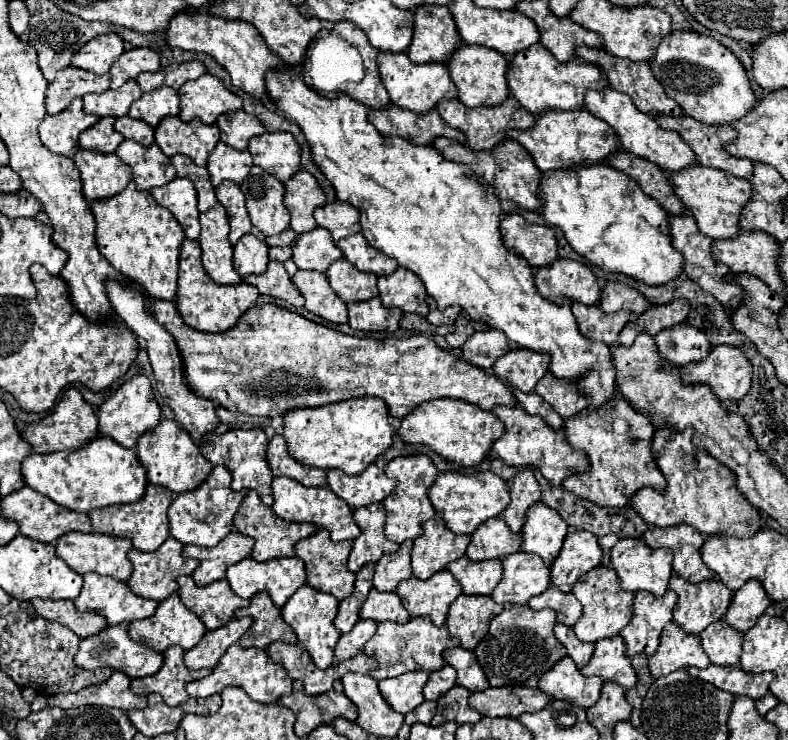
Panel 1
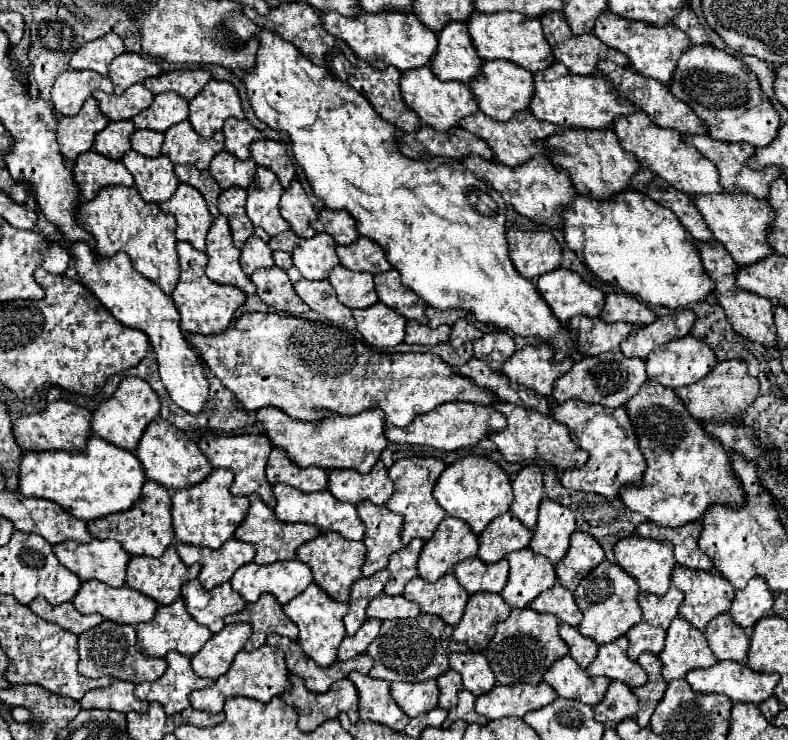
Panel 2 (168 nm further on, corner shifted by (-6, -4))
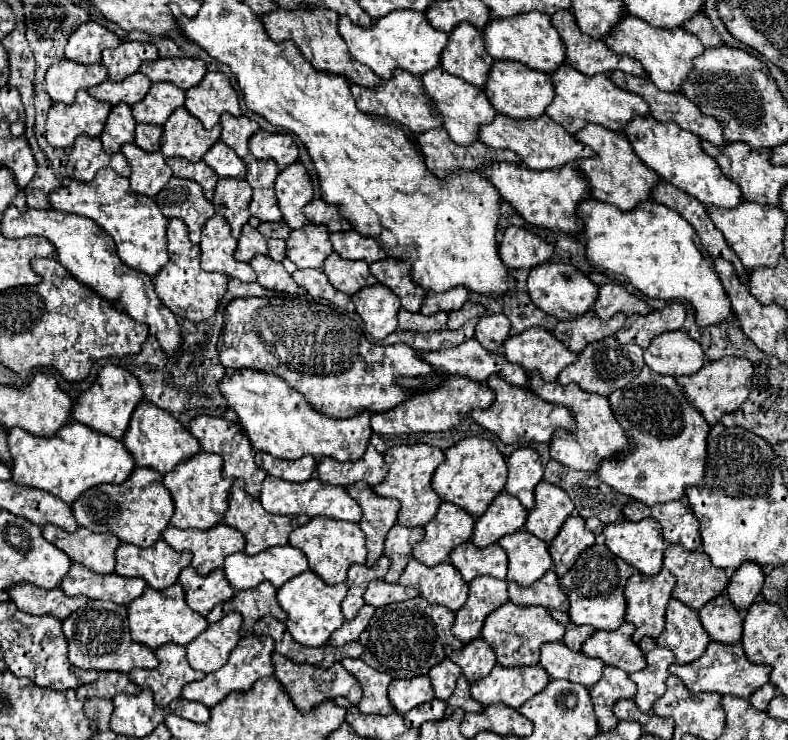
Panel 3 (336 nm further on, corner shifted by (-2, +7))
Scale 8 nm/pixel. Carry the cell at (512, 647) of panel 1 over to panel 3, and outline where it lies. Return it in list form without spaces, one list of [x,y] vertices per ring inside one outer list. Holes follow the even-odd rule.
[[[511,601],[493,611],[483,625],[481,637],[491,645],[497,655],[497,663],[503,667],[525,667],[539,663],[539,647],[549,641],[561,641],[565,629],[557,623],[545,607],[519,607]]]

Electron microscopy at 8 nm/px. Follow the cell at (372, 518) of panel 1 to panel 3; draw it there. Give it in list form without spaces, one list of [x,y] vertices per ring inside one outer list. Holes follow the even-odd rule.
[[[353,483],[347,487],[347,493],[359,503],[363,509],[363,517],[359,521],[361,531],[365,533],[367,539],[367,563],[373,565],[381,555],[383,555],[383,543],[385,535],[391,529],[391,525],[397,523],[397,513],[399,513],[399,501],[391,497],[379,497],[371,491],[367,483]]]

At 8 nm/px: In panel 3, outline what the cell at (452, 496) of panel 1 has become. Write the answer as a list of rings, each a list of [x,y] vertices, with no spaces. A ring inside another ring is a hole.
[[[467,437],[455,443],[453,447],[445,449],[445,461],[437,467],[433,475],[433,489],[441,497],[441,501],[449,501],[477,519],[501,493],[505,479],[507,479],[505,457],[499,453],[495,443],[481,437]]]

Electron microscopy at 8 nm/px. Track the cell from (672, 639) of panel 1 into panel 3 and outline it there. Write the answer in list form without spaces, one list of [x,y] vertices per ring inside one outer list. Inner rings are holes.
[[[671,599],[665,615],[665,631],[657,637],[657,643],[675,653],[675,663],[691,663],[699,659],[709,641],[697,611],[679,599]]]

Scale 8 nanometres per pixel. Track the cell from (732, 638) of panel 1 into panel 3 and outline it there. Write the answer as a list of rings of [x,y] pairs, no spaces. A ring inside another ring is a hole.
[[[727,593],[717,595],[709,603],[705,603],[699,611],[699,617],[713,641],[737,643],[741,639],[743,617],[735,609],[735,605],[731,605],[731,599]]]

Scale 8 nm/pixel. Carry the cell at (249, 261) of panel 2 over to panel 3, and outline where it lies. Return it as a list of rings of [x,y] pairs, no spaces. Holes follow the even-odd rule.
[[[245,225],[241,231],[241,237],[239,237],[239,247],[235,251],[235,259],[251,261],[253,255],[257,255],[257,253],[267,255],[267,239],[251,225]]]

